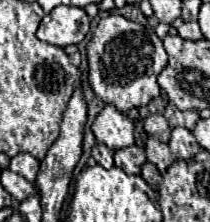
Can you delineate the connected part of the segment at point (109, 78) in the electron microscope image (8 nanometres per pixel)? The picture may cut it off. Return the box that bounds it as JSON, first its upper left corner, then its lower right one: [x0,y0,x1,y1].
[87,16,167,112]

